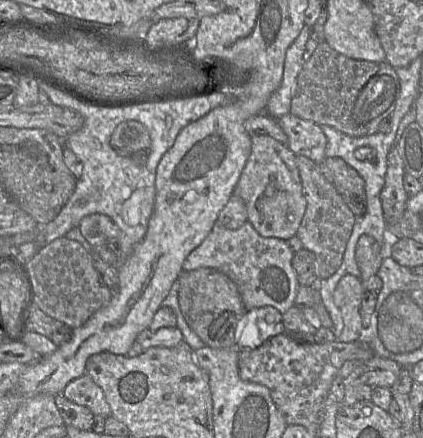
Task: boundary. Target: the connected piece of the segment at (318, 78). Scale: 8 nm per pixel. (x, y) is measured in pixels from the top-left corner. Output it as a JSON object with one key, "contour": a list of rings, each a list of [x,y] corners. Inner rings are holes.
{"contour":[[[326,42],[318,44],[310,59],[304,63],[296,81],[290,113],[317,125],[328,125],[352,137],[378,132],[378,125],[394,111],[400,94],[400,82],[396,70],[387,61],[370,62],[355,60],[332,49]]]}

